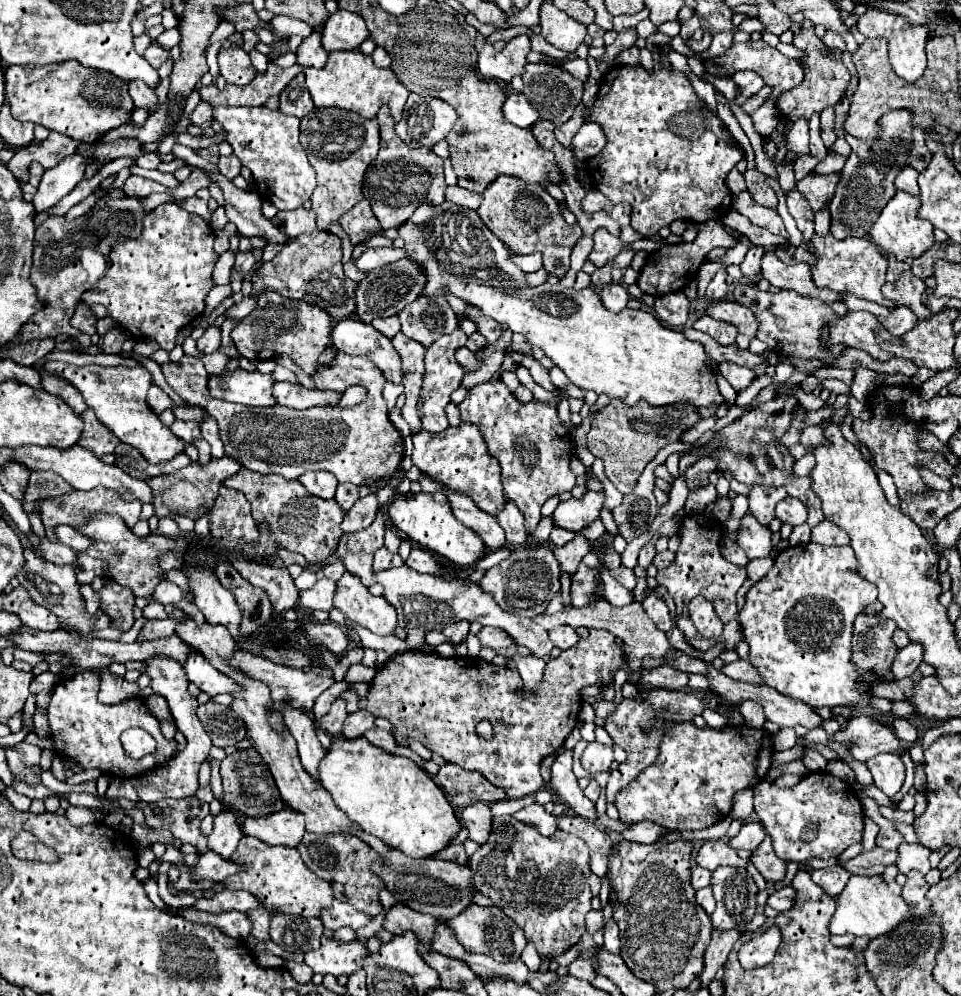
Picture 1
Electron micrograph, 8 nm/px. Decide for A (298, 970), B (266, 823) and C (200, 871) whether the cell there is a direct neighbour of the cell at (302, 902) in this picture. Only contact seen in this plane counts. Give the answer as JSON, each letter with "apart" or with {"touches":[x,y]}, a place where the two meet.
{"A":"apart","B":{"touches":[269,843]},"C":{"touches":[239,871]}}

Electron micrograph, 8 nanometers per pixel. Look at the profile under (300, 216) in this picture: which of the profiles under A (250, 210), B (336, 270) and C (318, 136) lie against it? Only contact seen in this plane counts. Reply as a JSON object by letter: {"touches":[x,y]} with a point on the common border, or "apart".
{"A":{"touches":[278,228]},"B":{"touches":[307,234]},"C":{"touches":[315,218]}}

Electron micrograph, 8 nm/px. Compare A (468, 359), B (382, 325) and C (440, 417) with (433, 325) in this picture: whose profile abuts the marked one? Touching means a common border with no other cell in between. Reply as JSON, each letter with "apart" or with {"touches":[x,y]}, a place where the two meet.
{"A":"apart","B":{"touches":[399,322]},"C":{"touches":[442,335]}}

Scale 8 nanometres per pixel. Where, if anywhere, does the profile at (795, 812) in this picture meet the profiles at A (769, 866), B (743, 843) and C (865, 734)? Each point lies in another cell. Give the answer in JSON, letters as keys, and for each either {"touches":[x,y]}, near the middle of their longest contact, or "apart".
{"A":{"touches":[773,848]},"B":{"touches":[761,823]},"C":"apart"}

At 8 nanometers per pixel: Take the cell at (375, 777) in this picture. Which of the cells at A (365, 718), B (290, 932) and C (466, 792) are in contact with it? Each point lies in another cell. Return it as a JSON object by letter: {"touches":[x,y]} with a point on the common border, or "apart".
{"A":{"touches":[351,738]},"B":"apart","C":{"touches":[443,793]}}

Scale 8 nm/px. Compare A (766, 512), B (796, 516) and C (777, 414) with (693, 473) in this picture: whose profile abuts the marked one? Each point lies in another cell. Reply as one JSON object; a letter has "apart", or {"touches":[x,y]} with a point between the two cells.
{"A":"apart","B":"apart","C":{"touches":[713,460]}}

